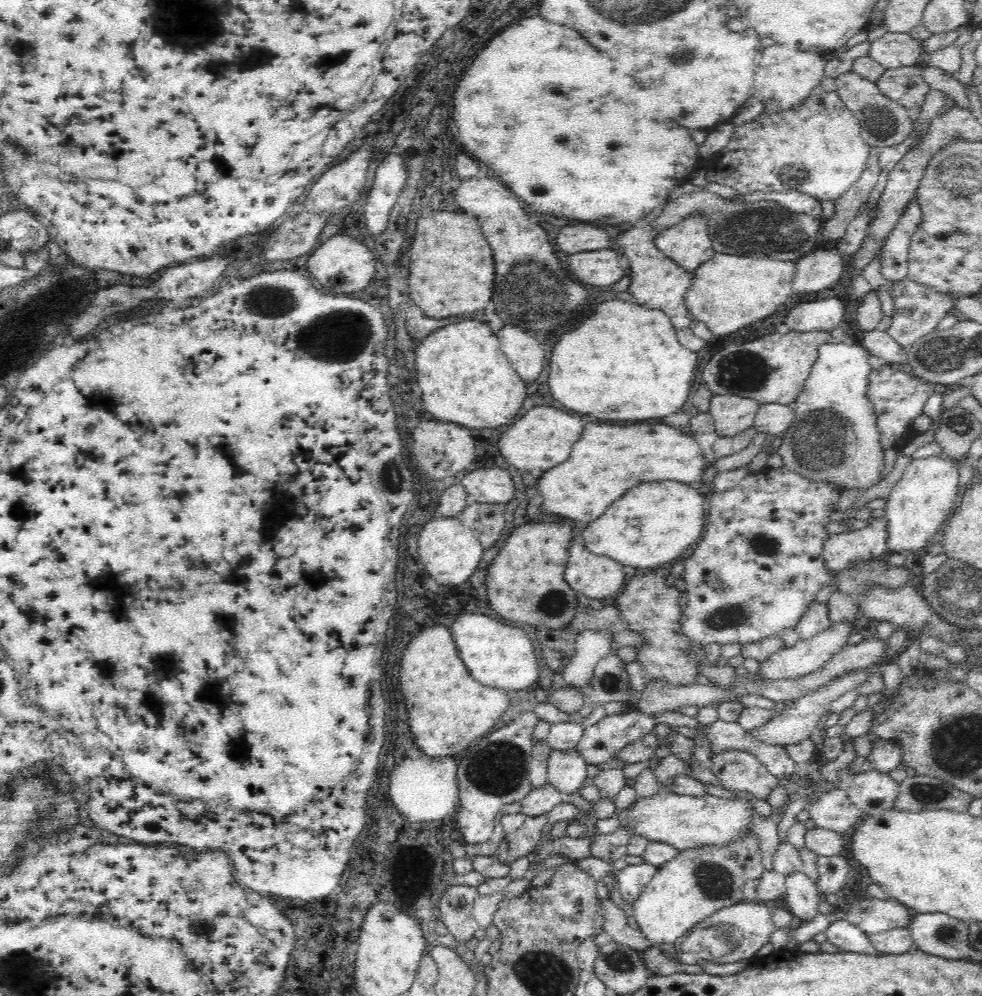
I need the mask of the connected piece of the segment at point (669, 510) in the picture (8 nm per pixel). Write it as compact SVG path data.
M660 480L642 482L618 498L584 532L588 551L610 557L630 568L664 566L697 544L704 532L704 498L686 482Z

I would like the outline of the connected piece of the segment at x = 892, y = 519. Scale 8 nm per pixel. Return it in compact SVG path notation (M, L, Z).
M947 454L940 456L928 456L928 458L914 458L912 464L904 470L904 476L895 484L891 490L890 497L884 510L882 527L888 532L887 547L889 554L916 554L924 546L939 539L944 522L949 520L950 512L954 508L959 487L959 470L954 466L953 458Z

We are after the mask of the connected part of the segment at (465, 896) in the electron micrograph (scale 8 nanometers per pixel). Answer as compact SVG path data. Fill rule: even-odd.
M452 885L440 899L439 911L442 922L450 934L462 943L474 938L479 924L472 914L474 900L478 898L476 887L469 885Z

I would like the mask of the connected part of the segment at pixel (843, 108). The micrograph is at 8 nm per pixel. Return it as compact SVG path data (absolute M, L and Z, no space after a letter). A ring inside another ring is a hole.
M821 86L814 88L814 92L804 100L796 108L790 108L790 110L781 110L779 112L773 113L771 115L762 113L760 116L756 117L753 121L749 123L744 123L743 125L736 126L734 128L734 134L728 142L726 148L720 150L720 152L714 153L714 158L712 158L712 168L706 170L706 179L708 182L717 182L721 185L726 185L736 189L738 193L750 194L751 192L790 192L798 191L804 194L809 194L814 198L821 200L830 200L834 203L834 200L840 196L840 194L846 192L858 178L860 174L864 172L866 168L866 162L868 160L868 154L870 154L870 148L872 147L861 137L861 126L860 121L854 116L854 113L846 106L843 99L837 91L827 92Z

